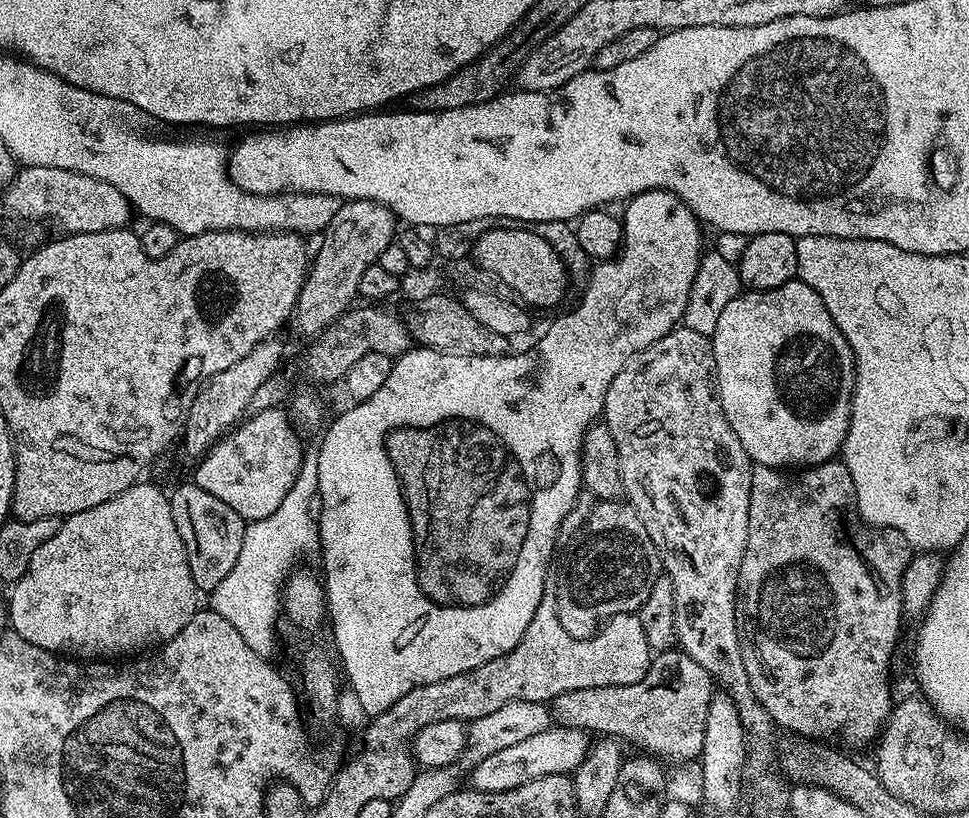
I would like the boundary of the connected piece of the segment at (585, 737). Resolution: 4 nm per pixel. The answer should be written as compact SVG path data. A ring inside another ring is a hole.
M549 726L542 730L542 734L534 734L515 746L506 746L506 750L498 750L482 758L482 762L471 765L470 784L477 792L501 792L514 790L514 786L526 786L526 782L534 782L534 778L546 778L550 774L568 776L575 773L576 767L584 761L589 747L590 736L583 728Z

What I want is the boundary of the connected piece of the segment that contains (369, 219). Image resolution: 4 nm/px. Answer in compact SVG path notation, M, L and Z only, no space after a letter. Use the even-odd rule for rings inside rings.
M349 200L341 203L338 214L334 214L334 218L322 233L324 241L311 257L308 278L304 282L304 289L298 294L294 324L297 324L308 338L319 336L336 323L336 319L343 312L353 307L362 273L371 264L379 261L386 246L394 243L395 236L392 235L395 234L396 227L398 221L392 211L378 202Z

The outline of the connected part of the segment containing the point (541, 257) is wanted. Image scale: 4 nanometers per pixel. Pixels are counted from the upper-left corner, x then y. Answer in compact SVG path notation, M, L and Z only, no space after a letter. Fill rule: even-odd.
M509 226L483 232L472 248L471 259L477 260L488 272L493 272L512 292L517 292L525 305L552 308L564 296L566 273L564 262L558 258L554 246L546 238L538 238L531 227Z

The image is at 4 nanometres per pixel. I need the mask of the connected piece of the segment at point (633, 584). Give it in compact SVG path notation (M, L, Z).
M623 499L601 500L593 508L590 518L582 526L582 530L571 537L564 557L559 560L554 568L556 585L556 609L558 622L562 622L562 630L579 640L586 640L603 625L611 616L623 612L639 613L640 607L650 597L650 592L662 575L660 555L646 530L642 526L642 518L632 509L631 504Z

